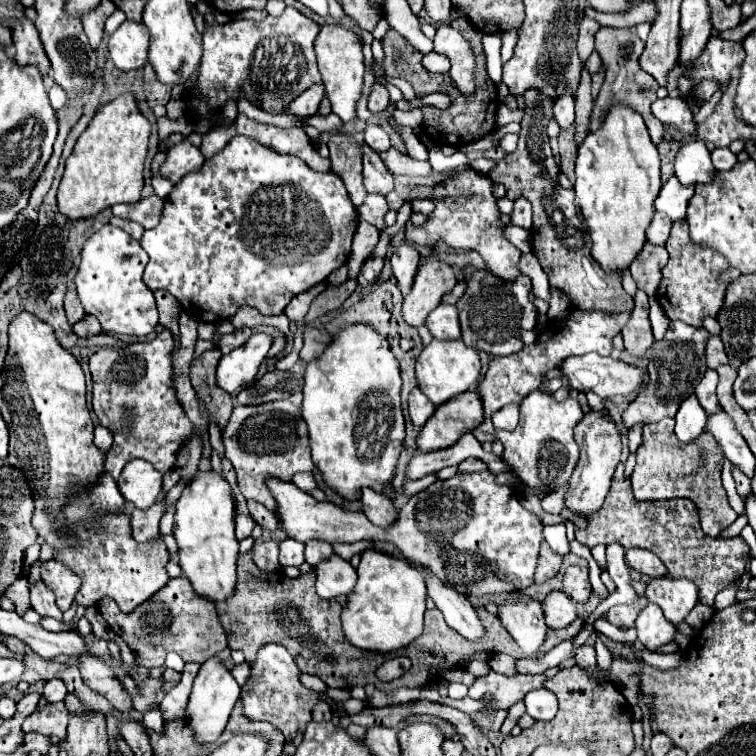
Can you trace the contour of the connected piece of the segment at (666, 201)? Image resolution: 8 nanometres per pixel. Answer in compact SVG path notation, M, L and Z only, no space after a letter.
M673 176L663 184L663 188L655 200L655 208L659 212L665 212L673 222L681 220L685 216L687 202L691 200L693 190L695 190L695 186L681 186L679 180Z

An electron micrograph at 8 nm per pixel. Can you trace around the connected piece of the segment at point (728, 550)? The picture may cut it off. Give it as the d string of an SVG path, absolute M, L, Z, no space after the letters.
M619 464L619 468L615 470L615 480L611 480L611 490L607 494L607 502L603 504L603 508L597 514L587 518L589 528L583 532L577 530L575 538L581 544L585 544L587 548L593 548L595 544L619 542L619 546L623 546L625 550L629 550L629 548L651 550L653 554L657 554L661 558L661 562L665 562L671 578L691 580L699 588L699 602L713 606L717 592L727 588L729 582L735 582L735 578L739 578L745 572L747 552L749 552L747 542L741 536L727 538L727 540L707 536L699 526L699 516L697 516L695 504L691 504L691 500L687 500L687 498L683 498L683 500L679 498L679 512L675 512L675 506L671 502L671 508L669 508L669 504L667 504L667 508L663 508L663 516L641 514L639 502L635 500L635 496L631 492L631 482L627 482L623 478L623 468L625 468L625 464Z

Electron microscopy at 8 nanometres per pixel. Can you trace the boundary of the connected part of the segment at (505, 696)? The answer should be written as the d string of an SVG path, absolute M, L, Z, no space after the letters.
M489 672L489 676L476 678L474 684L468 689L468 696L479 699L484 694L493 698L491 706L483 708L483 714L491 714L497 710L509 710L515 702L523 700L529 690L541 688L547 678L543 674L517 674L517 676L503 676L497 672Z

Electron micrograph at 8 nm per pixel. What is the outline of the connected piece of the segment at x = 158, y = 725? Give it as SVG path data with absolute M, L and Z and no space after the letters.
M159 706L147 711L143 715L143 722L146 727L153 729L157 733L163 733L163 719Z

